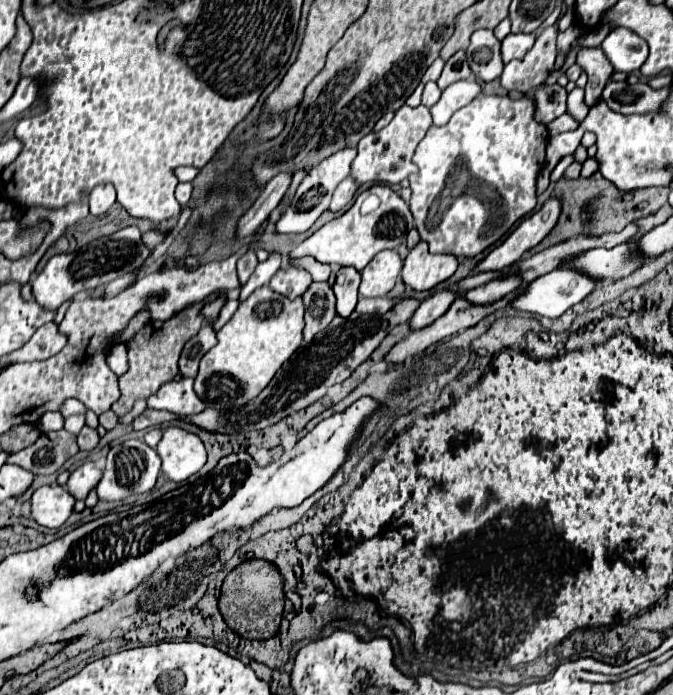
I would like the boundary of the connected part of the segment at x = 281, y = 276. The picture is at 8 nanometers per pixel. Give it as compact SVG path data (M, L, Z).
M289 266L289 268L279 268L275 272L275 276L269 282L269 288L283 294L283 296L297 298L307 290L309 282L311 282L311 276L305 268Z

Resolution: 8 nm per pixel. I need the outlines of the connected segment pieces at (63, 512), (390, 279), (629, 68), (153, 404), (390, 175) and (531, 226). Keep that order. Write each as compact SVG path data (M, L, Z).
M51 484L51 486L37 488L33 492L31 504L33 504L31 514L41 526L59 528L73 512L75 498L73 498L73 494L69 494L69 490L65 486Z
M383 250L361 270L361 286L359 294L367 298L385 296L397 282L397 276L401 272L401 258L395 250Z
M618 26L610 27L611 32L601 42L601 50L617 72L631 74L641 68L641 64L645 62L645 54L649 52L643 38L635 36L631 30L616 27Z
M192 378L165 382L159 392L147 400L147 406L155 410L167 410L179 416L199 414L201 410L205 410L205 404L195 394L193 384Z
M403 104L393 120L379 132L369 132L361 142L359 142L359 152L357 158L353 160L351 166L351 174L359 184L365 182L383 182L383 184L399 184L401 180L405 180L413 170L413 152L417 148L417 144L421 142L421 138L425 136L425 132L429 130L429 126L433 124L431 120L431 112L427 106L407 106Z
M549 198L543 208L519 222L519 226L497 246L493 248L483 260L475 264L475 272L489 272L489 270L505 270L505 266L517 262L527 250L537 246L555 226L561 212L559 198Z

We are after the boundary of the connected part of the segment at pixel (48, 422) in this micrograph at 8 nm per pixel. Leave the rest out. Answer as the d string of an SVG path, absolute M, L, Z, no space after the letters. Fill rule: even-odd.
M45 412L41 420L35 424L41 432L59 431L63 429L63 416L61 412Z

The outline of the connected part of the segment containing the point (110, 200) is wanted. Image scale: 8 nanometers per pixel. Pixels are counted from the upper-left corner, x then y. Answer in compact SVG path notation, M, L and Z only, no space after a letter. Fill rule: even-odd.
M99 184L93 188L91 196L89 196L89 208L91 208L91 214L99 216L99 214L105 214L113 204L115 204L115 188L111 184Z

